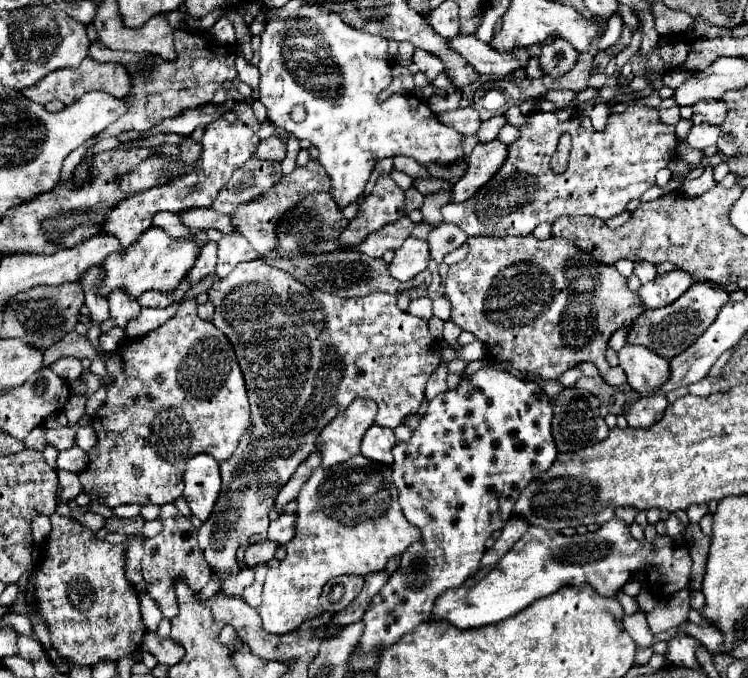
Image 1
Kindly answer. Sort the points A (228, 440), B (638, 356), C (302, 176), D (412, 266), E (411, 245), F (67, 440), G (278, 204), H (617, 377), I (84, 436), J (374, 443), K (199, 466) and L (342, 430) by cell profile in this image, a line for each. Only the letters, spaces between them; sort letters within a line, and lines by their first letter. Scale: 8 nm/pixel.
A
B
C G
D E
F
H
I
J
K
L

